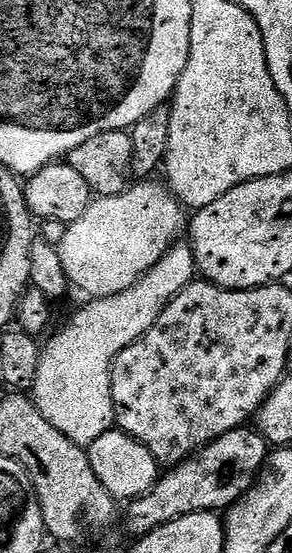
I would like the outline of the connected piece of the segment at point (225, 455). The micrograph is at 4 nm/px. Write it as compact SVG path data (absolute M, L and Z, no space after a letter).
M252 426L236 427L223 433L223 437L199 448L176 467L168 468L153 488L132 500L126 511L124 508L123 515L129 518L130 533L133 537L140 537L191 513L224 512L251 490L270 454L270 444Z

